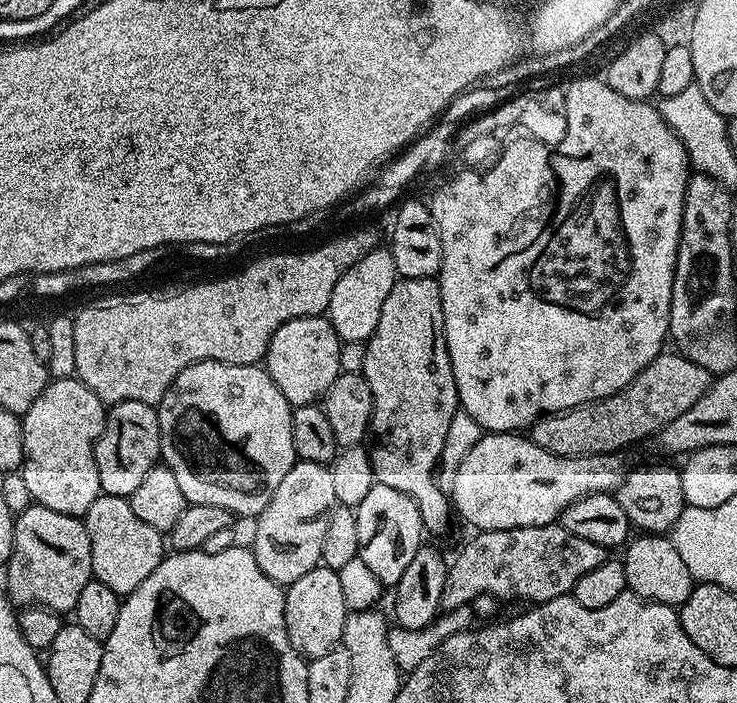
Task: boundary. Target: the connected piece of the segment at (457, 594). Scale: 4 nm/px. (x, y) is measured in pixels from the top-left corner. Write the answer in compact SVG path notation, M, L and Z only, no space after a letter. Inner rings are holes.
M558 522L546 526L477 531L475 535L476 537L456 557L451 557L440 603L444 612L454 610L463 604L471 605L472 599L483 592L493 592L500 600L532 600L528 602L533 605L550 602L550 598L569 595L578 578L582 578L582 574L590 574L590 570L594 570L594 566L598 566L602 559L600 547L594 542L586 542L586 538L570 534L570 530L566 530Z

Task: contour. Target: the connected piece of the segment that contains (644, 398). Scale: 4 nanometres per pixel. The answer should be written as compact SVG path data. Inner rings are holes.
M665 350L654 358L654 362L642 369L642 371L628 383L627 388L623 388L618 394L607 396L596 401L595 404L583 404L577 408L571 408L569 412L552 412L548 416L543 416L540 420L535 420L530 429L530 439L542 450L550 450L550 454L559 456L602 456L605 454L616 454L627 444L632 444L635 440L644 440L655 437L657 432L666 426L666 422L674 422L678 414L686 414L702 394L711 386L714 376L707 372L702 366L698 366L693 360L676 350Z

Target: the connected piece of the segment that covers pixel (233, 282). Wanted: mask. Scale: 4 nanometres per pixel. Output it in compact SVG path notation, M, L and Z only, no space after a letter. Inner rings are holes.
M360 228L357 232L336 236L309 252L276 252L273 256L264 256L237 271L228 283L196 288L170 300L142 302L137 294L130 294L125 300L116 300L101 308L84 308L75 313L72 321L76 376L106 406L127 400L156 406L167 394L173 378L191 364L213 360L223 364L259 365L268 355L270 338L274 338L278 326L294 318L327 313L338 278L377 244L370 229Z

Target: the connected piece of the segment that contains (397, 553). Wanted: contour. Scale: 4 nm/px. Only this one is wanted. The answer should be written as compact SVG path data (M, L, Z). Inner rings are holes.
M374 483L354 511L360 548L358 558L381 585L395 587L406 572L406 567L410 566L411 559L424 544L422 538L426 533L417 503L394 487Z

